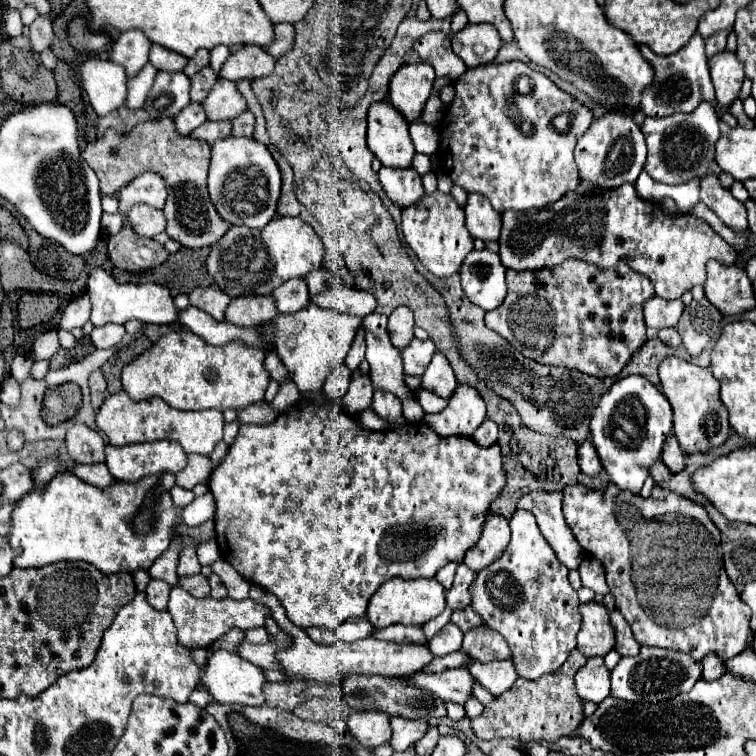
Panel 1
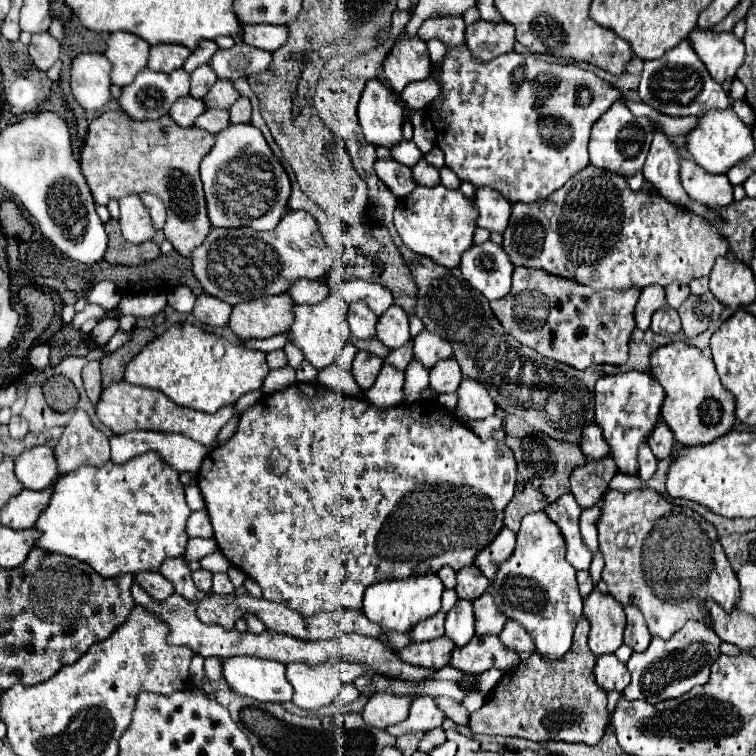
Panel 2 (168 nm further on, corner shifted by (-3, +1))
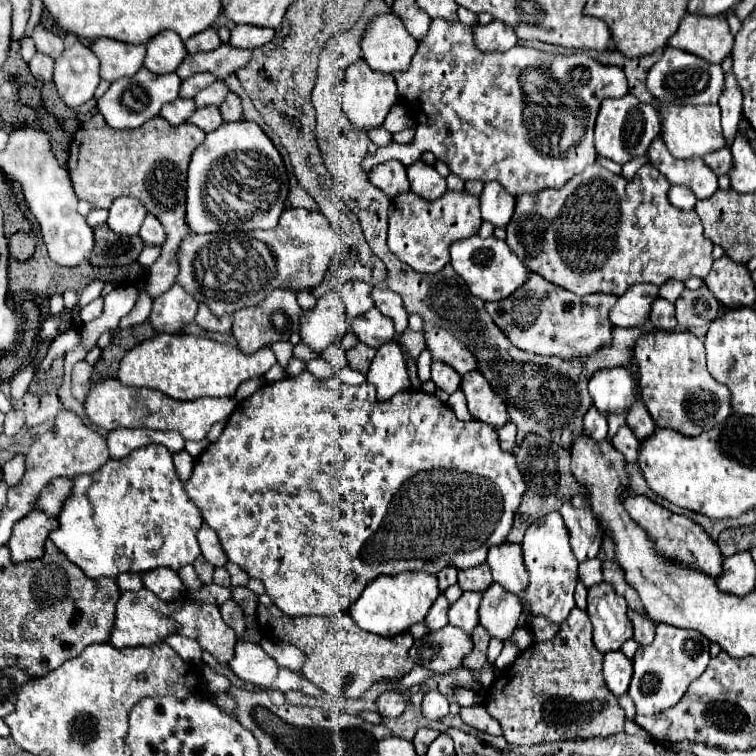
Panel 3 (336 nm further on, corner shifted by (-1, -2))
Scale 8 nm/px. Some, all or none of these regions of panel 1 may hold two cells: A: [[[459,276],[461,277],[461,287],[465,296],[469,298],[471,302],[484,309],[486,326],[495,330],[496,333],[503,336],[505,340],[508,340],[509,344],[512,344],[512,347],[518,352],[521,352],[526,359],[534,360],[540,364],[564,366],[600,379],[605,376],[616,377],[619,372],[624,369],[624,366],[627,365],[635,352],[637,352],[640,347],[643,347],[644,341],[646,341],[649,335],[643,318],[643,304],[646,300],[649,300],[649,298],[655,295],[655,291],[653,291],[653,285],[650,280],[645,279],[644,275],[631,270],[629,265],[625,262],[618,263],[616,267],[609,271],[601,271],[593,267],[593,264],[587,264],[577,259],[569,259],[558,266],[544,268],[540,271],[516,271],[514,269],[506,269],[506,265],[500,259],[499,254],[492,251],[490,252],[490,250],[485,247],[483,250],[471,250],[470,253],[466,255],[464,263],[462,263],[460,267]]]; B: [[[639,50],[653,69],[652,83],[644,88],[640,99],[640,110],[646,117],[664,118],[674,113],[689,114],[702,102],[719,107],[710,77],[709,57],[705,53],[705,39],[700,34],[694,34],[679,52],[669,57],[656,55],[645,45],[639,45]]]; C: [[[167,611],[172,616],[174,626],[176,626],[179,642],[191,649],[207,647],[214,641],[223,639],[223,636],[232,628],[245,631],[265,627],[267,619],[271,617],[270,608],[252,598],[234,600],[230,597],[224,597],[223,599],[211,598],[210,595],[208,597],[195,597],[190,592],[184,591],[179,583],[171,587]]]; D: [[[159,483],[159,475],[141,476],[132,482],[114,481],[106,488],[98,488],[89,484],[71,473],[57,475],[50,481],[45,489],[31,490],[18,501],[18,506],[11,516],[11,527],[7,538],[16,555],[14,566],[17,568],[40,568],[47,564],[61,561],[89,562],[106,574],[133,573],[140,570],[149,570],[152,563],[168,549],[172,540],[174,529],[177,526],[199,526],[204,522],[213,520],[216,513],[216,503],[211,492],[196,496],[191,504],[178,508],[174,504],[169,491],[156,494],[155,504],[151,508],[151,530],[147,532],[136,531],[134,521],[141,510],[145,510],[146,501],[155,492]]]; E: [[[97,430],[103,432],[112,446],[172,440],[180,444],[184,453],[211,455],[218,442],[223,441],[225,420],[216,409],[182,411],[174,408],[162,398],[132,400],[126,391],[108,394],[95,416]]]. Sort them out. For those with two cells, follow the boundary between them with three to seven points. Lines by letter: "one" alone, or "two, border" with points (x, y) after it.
A: two, border (507, 269), (505, 272), (506, 293), (502, 302), (495, 308), (485, 311)
B: one
C: one
D: one
E: one

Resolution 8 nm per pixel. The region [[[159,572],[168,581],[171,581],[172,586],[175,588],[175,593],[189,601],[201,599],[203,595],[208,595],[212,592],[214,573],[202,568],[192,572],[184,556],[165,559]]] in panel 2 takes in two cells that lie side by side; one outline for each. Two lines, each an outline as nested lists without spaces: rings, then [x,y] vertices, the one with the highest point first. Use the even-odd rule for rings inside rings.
[[[184,556],[179,558],[169,558],[163,561],[159,569],[161,575],[171,581],[178,593],[184,599],[193,600],[203,597],[202,591],[199,591],[192,581],[192,570],[189,568],[188,561]]]
[[[200,568],[197,571],[192,572],[192,581],[195,587],[202,591],[203,595],[208,595],[212,592],[212,580],[214,573],[206,571],[206,569]]]

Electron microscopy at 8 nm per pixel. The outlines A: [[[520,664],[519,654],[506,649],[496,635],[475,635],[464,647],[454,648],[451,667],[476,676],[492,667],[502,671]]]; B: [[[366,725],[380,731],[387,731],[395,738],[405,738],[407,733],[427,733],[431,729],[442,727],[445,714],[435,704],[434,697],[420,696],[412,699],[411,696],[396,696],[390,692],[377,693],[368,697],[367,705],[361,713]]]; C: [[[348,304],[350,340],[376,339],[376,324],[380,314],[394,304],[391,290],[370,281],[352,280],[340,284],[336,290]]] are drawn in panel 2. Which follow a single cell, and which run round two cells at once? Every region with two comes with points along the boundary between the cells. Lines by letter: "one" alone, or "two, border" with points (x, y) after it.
A: one
B: two, border (412, 699), (407, 716), (397, 724), (390, 724), (386, 729)
C: two, border (348, 305), (355, 301), (362, 302), (378, 317)

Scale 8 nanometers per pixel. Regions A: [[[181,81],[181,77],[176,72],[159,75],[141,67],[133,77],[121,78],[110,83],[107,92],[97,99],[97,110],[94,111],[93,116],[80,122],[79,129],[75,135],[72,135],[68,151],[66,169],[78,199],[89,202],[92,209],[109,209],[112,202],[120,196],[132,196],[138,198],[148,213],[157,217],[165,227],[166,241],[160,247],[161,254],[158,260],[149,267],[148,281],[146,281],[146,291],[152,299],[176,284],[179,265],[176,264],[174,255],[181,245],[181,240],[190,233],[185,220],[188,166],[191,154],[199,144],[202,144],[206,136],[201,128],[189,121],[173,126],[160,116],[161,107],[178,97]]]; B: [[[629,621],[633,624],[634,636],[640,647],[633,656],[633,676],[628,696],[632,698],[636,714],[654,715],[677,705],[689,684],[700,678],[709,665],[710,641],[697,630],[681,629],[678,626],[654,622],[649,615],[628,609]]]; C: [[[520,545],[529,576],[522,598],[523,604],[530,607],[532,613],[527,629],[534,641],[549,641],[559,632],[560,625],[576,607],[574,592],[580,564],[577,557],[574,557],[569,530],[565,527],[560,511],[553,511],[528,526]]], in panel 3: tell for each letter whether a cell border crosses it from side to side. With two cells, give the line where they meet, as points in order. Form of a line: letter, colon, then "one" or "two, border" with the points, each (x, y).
A: two, border (97, 109), (106, 123), (116, 129), (137, 127), (151, 117), (159, 115)
B: two, border (657, 623), (652, 642), (640, 646)
C: two, border (532, 615), (543, 616), (559, 625)

